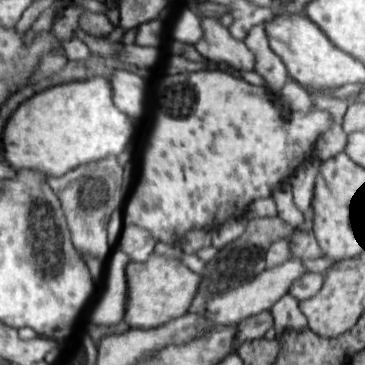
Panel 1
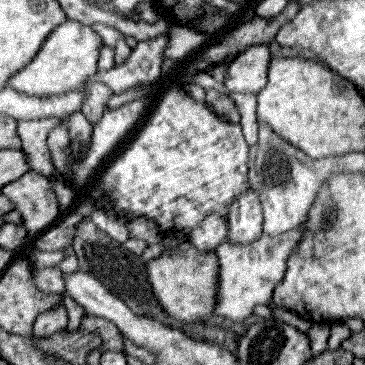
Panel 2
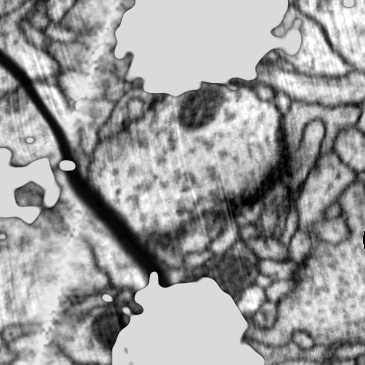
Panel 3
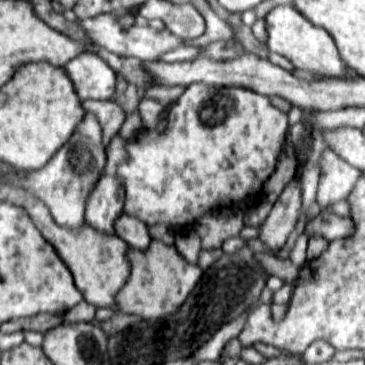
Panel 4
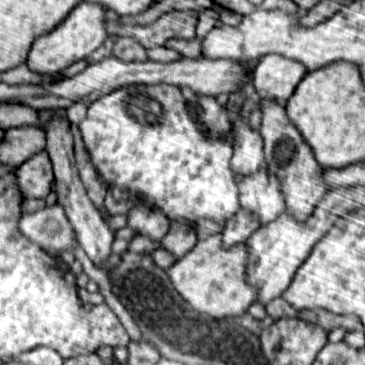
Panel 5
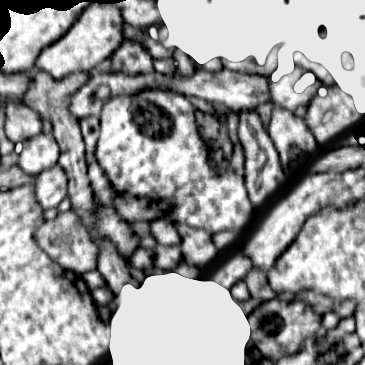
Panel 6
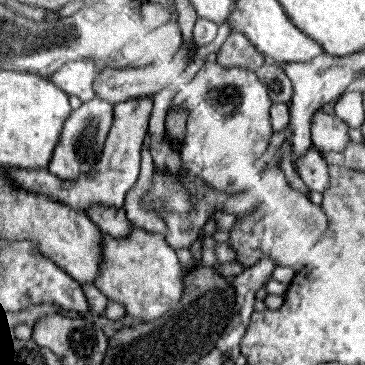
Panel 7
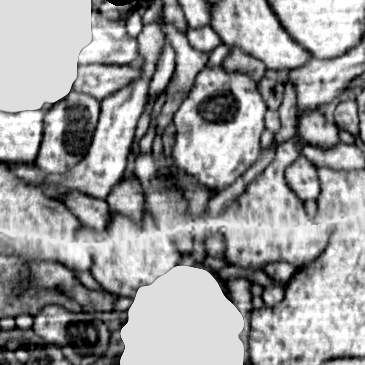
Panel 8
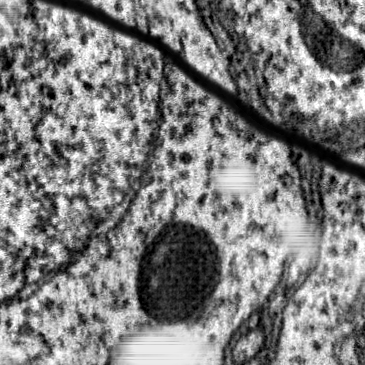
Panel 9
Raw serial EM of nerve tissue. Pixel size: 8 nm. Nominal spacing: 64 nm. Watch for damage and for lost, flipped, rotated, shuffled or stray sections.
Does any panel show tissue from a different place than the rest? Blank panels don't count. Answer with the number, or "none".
9

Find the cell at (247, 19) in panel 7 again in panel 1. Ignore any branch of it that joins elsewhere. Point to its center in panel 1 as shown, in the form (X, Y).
(312, 60)

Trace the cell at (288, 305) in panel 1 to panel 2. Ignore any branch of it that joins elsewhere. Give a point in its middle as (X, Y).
(48, 323)

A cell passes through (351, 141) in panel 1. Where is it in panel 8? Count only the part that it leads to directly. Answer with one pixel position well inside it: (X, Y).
(314, 128)

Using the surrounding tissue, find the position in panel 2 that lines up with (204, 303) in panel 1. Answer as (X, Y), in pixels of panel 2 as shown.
(135, 298)

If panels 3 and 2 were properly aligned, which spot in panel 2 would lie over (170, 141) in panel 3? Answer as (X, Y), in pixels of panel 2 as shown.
(160, 125)

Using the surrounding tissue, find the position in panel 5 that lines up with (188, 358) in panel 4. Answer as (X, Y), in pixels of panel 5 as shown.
(176, 358)

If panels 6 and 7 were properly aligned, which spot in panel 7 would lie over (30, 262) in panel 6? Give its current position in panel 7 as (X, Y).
(339, 247)

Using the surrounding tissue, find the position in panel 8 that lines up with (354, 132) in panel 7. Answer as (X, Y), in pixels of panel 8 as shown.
(350, 137)

